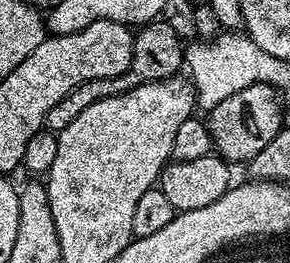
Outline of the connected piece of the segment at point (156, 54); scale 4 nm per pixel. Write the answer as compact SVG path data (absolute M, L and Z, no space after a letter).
M162 18L152 20L150 24L144 24L134 33L135 45L133 46L133 58L131 65L119 76L110 76L104 80L90 80L81 86L77 86L49 114L45 114L44 129L53 133L60 133L81 114L81 110L86 110L88 106L93 106L93 102L101 102L110 96L119 96L122 92L133 90L142 84L167 80L170 76L176 75L185 64L185 44L180 36L174 32L173 27L169 26Z

